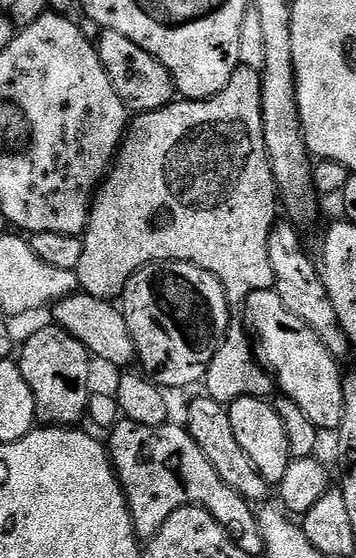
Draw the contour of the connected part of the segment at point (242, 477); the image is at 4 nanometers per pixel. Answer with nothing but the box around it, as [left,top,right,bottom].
[185,393,272,505]

